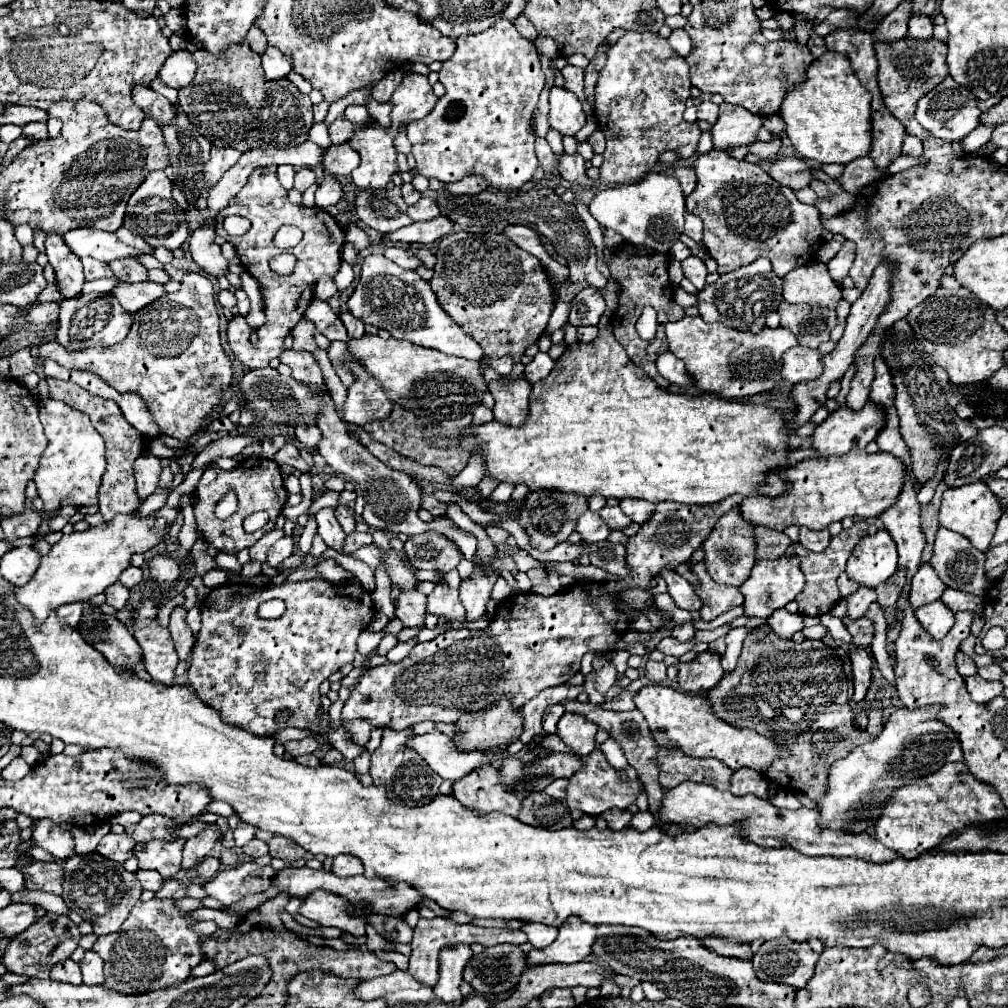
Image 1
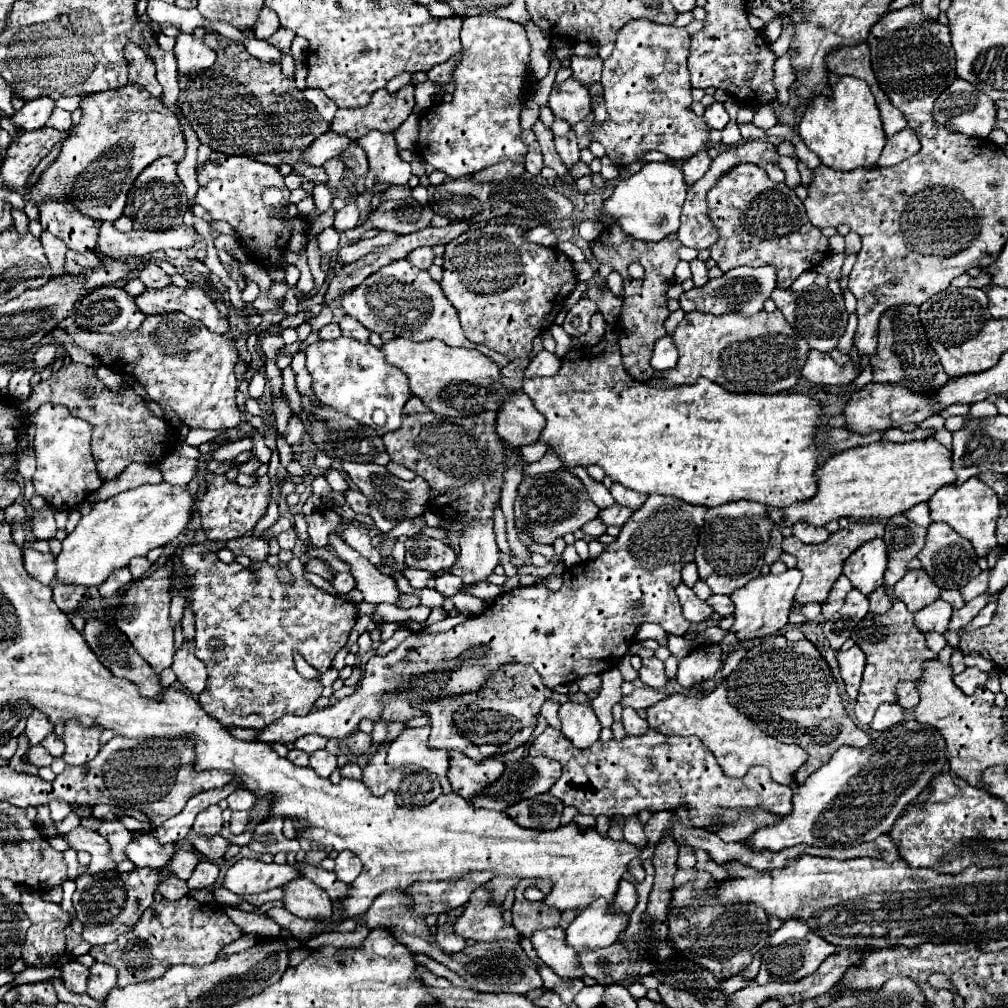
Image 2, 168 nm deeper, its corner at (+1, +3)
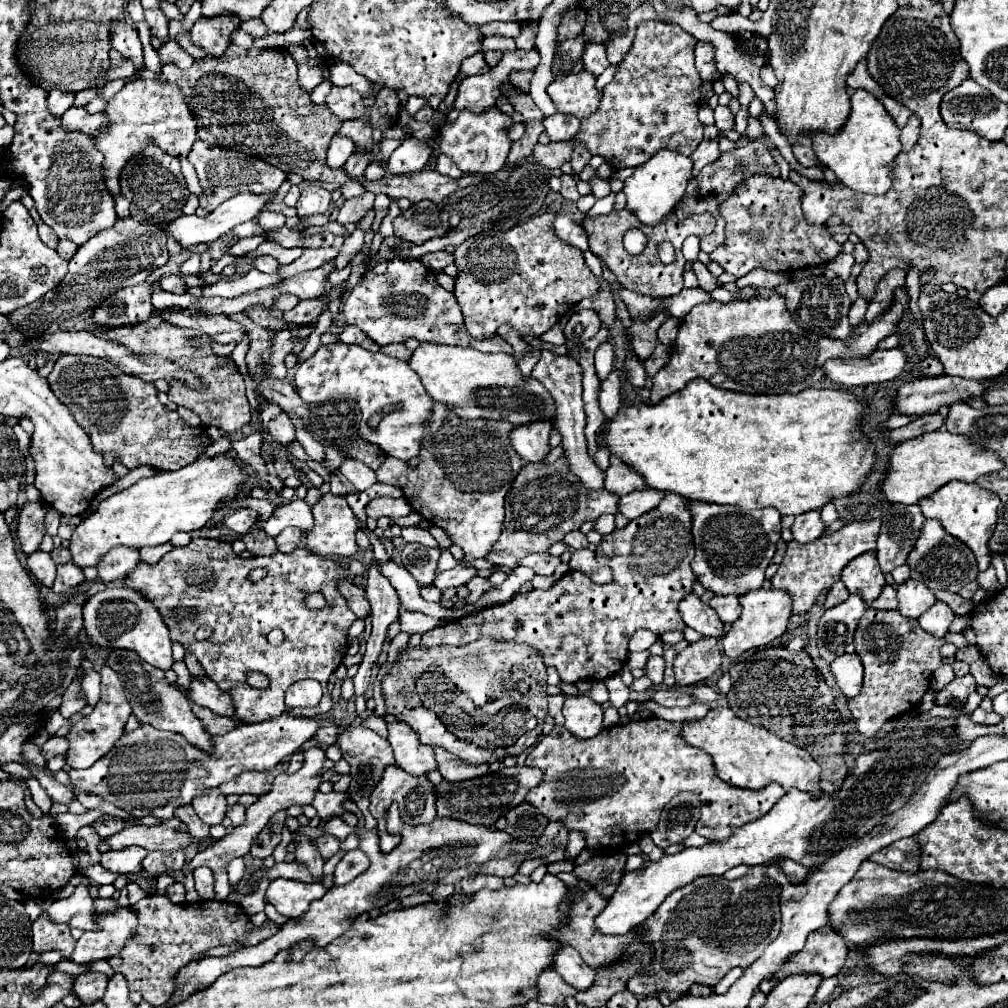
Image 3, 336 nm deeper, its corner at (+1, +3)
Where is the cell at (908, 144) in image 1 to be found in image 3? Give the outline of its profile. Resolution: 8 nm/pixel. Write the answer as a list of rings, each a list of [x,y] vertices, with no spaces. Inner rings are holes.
[[[916,115],[910,117],[910,121],[906,123],[906,127],[900,133],[900,143],[902,143],[902,151],[908,151],[912,145],[916,145],[918,141],[918,133],[920,133],[920,121]]]

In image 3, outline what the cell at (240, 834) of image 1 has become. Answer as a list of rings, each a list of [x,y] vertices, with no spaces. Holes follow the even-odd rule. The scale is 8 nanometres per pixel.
[[[234,805],[234,807],[230,807],[230,809],[226,811],[226,815],[228,815],[230,821],[232,821],[232,827],[238,827],[238,825],[244,823],[244,813],[246,813],[246,809],[244,809],[242,805]]]

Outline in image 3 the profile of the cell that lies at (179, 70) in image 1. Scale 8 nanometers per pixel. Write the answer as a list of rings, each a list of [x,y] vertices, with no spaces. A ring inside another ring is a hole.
[[[216,15],[216,17],[200,17],[190,29],[190,37],[196,47],[206,51],[206,57],[220,57],[228,47],[230,33],[238,27],[238,17]]]

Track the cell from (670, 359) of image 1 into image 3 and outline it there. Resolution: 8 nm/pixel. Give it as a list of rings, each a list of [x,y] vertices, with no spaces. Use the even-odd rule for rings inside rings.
[[[668,319],[660,329],[658,329],[658,341],[664,343],[666,347],[672,347],[674,339],[678,333],[678,319]]]

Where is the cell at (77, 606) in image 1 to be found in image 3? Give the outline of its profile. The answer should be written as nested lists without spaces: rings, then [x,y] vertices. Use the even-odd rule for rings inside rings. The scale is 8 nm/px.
[[[74,563],[58,565],[58,575],[56,575],[56,581],[52,585],[52,591],[54,593],[66,593],[66,591],[78,587],[80,583],[84,583],[84,573],[80,567],[76,567]]]

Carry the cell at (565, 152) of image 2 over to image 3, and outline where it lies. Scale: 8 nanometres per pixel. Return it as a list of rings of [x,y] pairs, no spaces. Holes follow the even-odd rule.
[[[556,113],[544,119],[544,127],[550,141],[572,141],[580,129],[580,119],[576,119],[574,115]]]

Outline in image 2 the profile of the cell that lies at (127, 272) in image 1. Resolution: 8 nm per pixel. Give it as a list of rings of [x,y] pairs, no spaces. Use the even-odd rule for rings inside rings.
[[[150,263],[148,267],[144,267],[138,277],[142,279],[142,283],[148,287],[148,289],[164,289],[168,287],[172,281],[170,277],[156,265],[156,263]]]

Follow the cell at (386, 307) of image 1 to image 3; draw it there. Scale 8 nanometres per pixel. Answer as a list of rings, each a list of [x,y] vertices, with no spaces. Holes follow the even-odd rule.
[[[394,259],[388,263],[386,273],[382,275],[368,269],[360,283],[346,297],[344,317],[346,323],[360,327],[378,345],[402,343],[404,339],[414,337],[428,343],[474,347],[484,353],[512,353],[512,345],[498,335],[486,341],[472,339],[464,329],[462,311],[454,295],[446,291],[436,281],[436,273],[424,267],[418,259]]]

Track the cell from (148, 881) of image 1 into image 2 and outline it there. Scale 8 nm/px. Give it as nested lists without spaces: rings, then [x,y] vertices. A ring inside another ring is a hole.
[[[170,875],[170,877],[166,877],[166,879],[160,883],[158,891],[160,891],[168,901],[178,901],[178,899],[182,899],[184,895],[188,895],[188,885],[186,885],[184,881],[176,879],[174,875]]]

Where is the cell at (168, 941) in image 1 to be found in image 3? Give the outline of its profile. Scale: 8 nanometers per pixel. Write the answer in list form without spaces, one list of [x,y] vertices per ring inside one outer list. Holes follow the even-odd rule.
[[[148,895],[134,907],[140,917],[136,933],[132,933],[130,939],[127,939],[120,955],[112,957],[108,963],[114,967],[116,973],[122,973],[126,977],[130,991],[140,991],[144,1001],[154,1007],[160,1007],[168,1001],[174,991],[176,971],[190,963],[194,955],[202,955],[216,945],[230,945],[236,941],[244,945],[258,945],[278,931],[278,925],[272,921],[266,921],[262,927],[254,927],[240,905],[228,901],[176,905],[168,901],[166,895]]]

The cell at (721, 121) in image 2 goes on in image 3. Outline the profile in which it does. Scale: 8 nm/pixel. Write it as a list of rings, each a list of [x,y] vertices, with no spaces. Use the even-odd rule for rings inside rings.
[[[718,105],[714,109],[714,121],[716,121],[716,127],[720,131],[728,131],[734,127],[734,117],[730,113],[730,107],[724,107],[724,105]]]

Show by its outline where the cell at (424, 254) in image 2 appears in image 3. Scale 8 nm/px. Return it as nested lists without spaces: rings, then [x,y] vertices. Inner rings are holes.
[[[436,251],[436,253],[424,255],[420,261],[422,261],[428,269],[432,269],[432,271],[442,271],[442,269],[444,269],[448,263],[452,263],[454,259],[452,259],[452,255],[446,253],[446,251]]]

